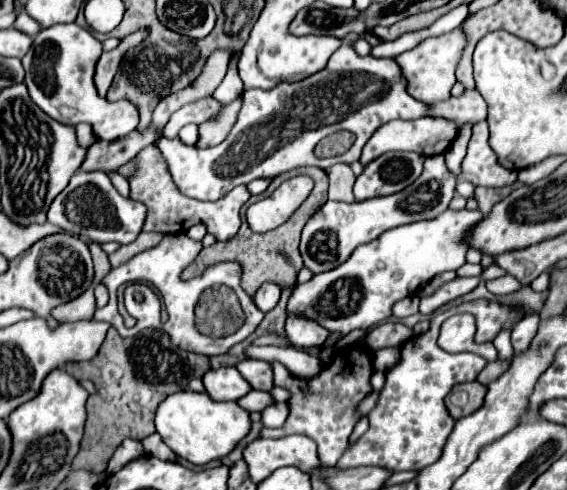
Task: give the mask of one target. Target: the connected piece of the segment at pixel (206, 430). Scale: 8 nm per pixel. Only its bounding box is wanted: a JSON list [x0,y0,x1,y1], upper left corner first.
[156,391,250,465]

